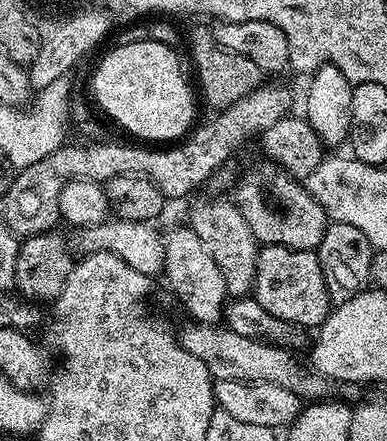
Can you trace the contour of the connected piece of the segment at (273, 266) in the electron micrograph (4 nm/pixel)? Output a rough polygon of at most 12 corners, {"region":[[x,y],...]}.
{"region":[[262,246],[251,295],[320,328],[331,310],[316,251]]}

